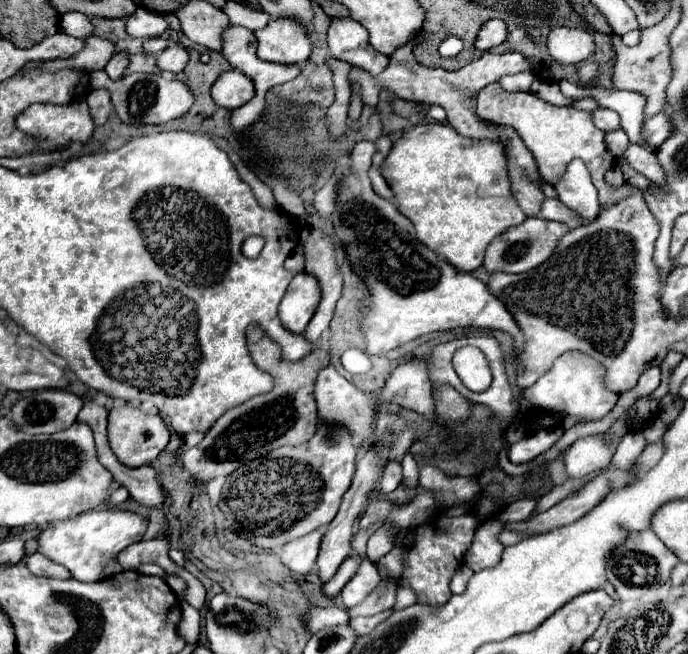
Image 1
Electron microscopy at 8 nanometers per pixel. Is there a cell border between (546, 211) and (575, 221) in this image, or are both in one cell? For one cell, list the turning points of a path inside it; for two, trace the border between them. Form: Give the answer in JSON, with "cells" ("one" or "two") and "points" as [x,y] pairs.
{"cells":"one","points":[[561,214]]}

